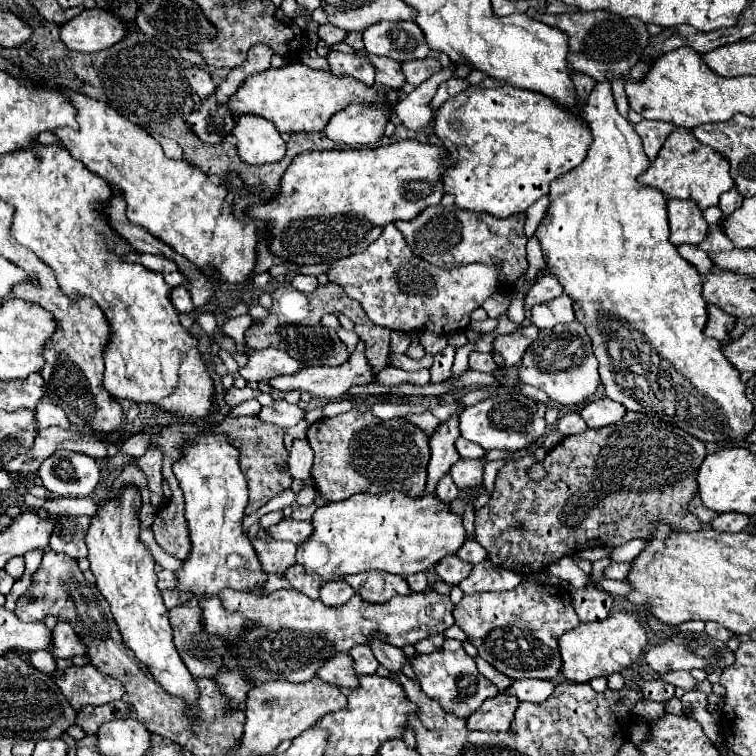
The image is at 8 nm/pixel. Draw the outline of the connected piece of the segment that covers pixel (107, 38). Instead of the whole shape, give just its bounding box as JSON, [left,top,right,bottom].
[60,10,126,52]

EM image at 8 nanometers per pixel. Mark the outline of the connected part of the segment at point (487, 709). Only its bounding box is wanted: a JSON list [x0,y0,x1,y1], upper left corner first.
[466,694,518,732]

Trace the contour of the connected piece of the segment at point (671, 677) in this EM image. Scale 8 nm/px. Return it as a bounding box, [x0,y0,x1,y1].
[662,670,698,690]

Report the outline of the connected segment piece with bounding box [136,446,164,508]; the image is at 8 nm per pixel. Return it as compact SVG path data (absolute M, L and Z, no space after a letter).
M154 446L154 448L148 448L144 456L138 458L138 466L146 472L148 476L148 486L150 486L150 504L152 506L160 506L162 502L162 486L160 486L160 470L162 470L162 450L160 446Z

